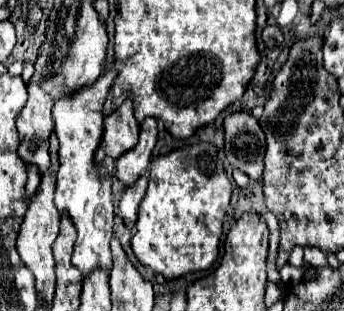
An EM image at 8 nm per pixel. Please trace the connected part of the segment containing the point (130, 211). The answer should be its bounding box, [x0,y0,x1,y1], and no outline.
[119,176,147,230]

